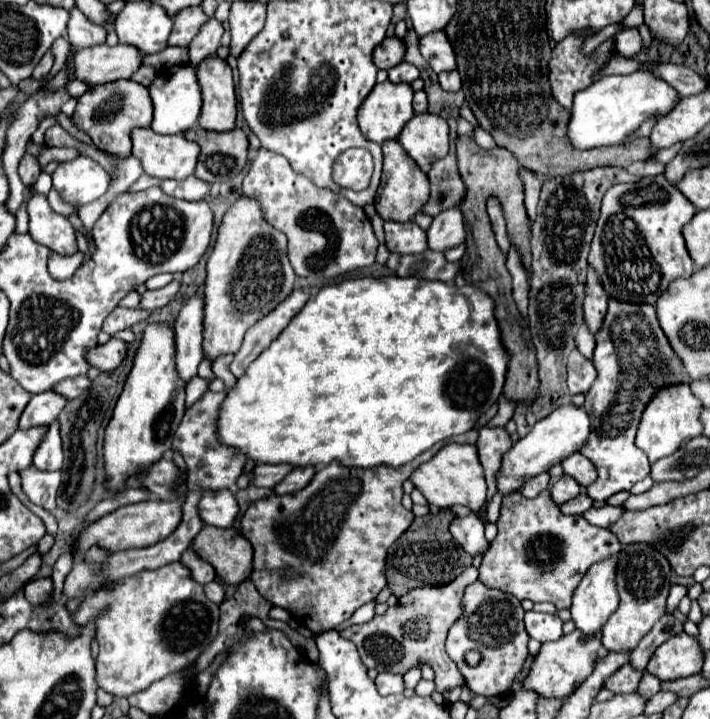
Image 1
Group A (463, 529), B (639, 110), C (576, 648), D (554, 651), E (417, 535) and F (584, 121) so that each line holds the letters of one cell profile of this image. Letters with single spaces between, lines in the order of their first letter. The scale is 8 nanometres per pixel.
A
B F
C D
E

